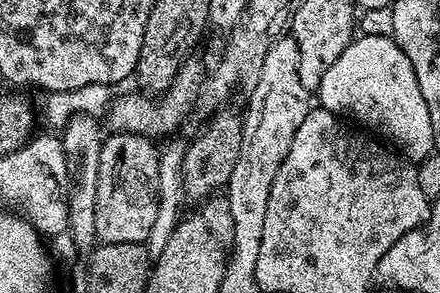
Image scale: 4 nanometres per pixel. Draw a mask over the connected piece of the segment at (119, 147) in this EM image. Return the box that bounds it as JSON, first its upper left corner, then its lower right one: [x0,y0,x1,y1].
[94,132,160,244]

